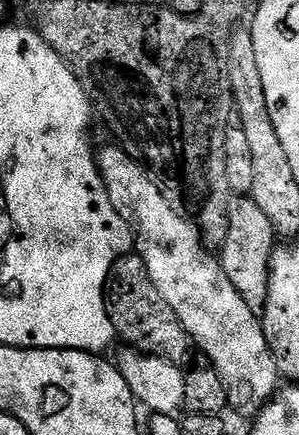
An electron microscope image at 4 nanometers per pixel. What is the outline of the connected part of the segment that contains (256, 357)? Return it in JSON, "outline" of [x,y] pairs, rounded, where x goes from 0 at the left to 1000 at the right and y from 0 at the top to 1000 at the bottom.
{"outline":[[[388,329],[328,340],[318,352],[324,391],[338,398],[344,421],[358,430],[358,448],[371,457],[371,476],[398,485],[398,494],[428,513],[435,531],[452,547],[452,572],[465,589],[485,598],[492,623],[505,632],[505,651],[559,687],[559,706],[599,724],[599,743],[612,743],[619,759],[632,763],[632,782],[649,795],[676,802],[699,837],[732,853],[746,871],[746,890],[759,899],[766,920],[763,938],[783,940],[806,959],[856,961],[913,906],[933,892],[933,860],[913,811],[900,805],[900,791],[886,777],[886,763],[873,759],[863,722],[813,697],[799,669],[759,641],[759,632],[739,621],[739,602],[702,575],[672,559],[672,538],[635,508],[612,506],[545,457],[525,423],[498,409],[495,398],[475,384],[455,361],[425,356],[418,345]]]}

